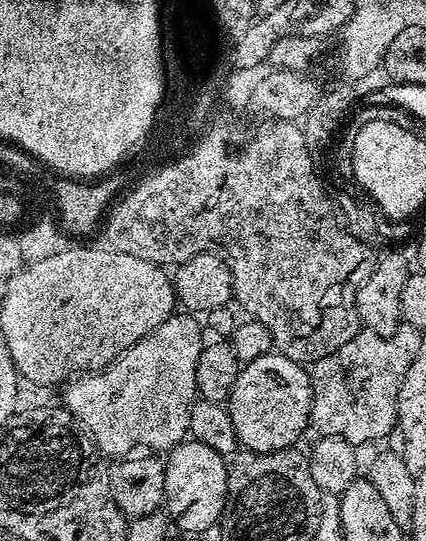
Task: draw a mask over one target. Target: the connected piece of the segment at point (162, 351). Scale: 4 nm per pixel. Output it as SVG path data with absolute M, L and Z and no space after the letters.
M190 313L169 315L159 327L152 329L143 339L123 351L105 370L83 374L65 388L66 410L71 411L94 436L94 442L103 456L126 457L133 452L130 451L133 447L138 446L146 447L142 449L149 449L154 453L166 453L191 434L190 412L194 410L198 395L196 361L200 361L204 346L203 324L198 324L194 319L197 318Z

